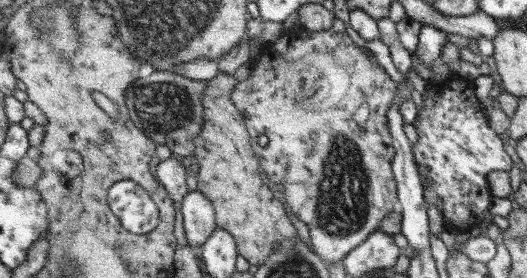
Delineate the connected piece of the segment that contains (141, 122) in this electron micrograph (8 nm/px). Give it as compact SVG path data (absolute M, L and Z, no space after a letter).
M154 71L149 76L138 78L127 91L126 103L130 109L132 121L144 135L150 137L156 144L167 146L171 152L180 157L194 155L195 139L198 138L205 125L204 118L204 95L207 88L207 80L190 79L178 75L173 71Z

